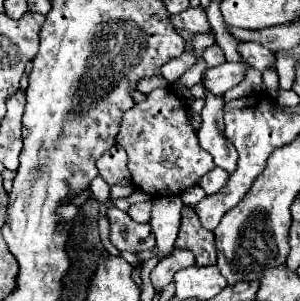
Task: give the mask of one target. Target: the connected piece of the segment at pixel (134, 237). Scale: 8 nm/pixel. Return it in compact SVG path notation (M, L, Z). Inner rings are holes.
M115 206L107 208L107 220L109 220L109 240L117 250L137 254L143 250L157 248L151 224L139 224L133 218L129 218L127 212L121 212Z

